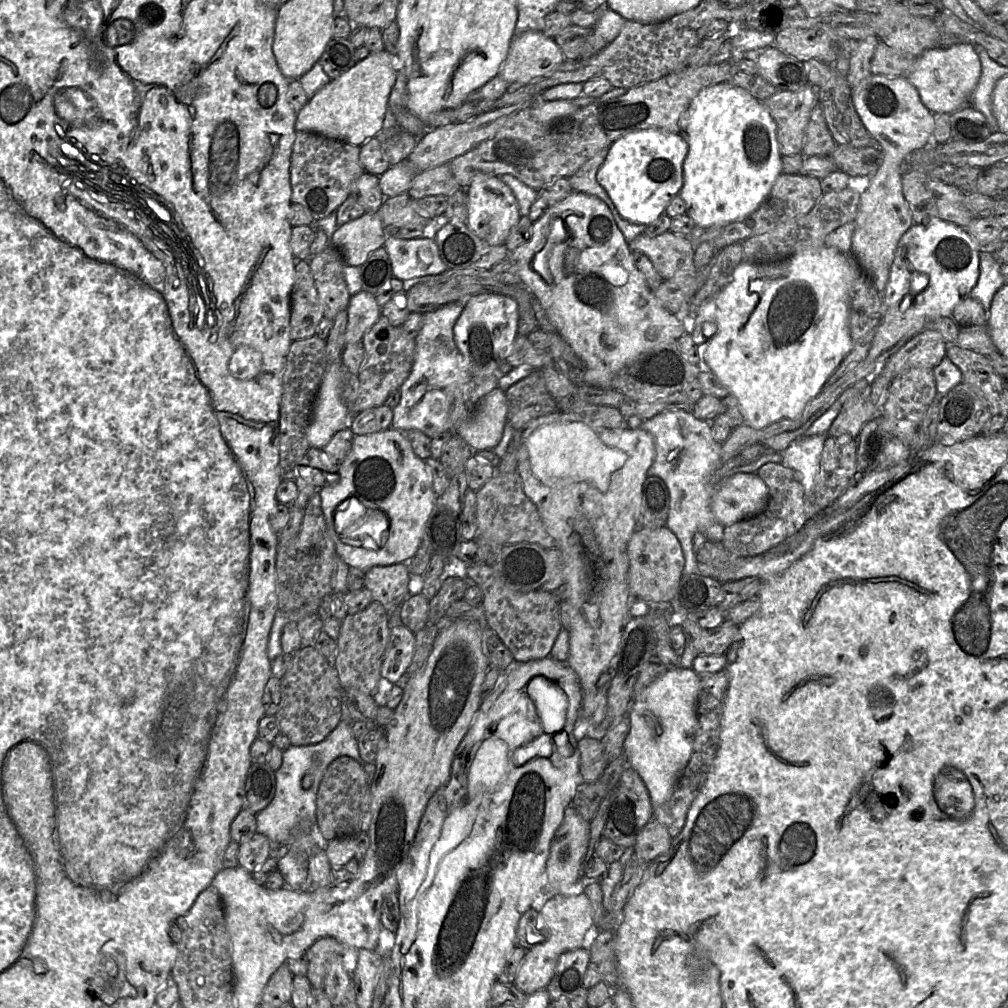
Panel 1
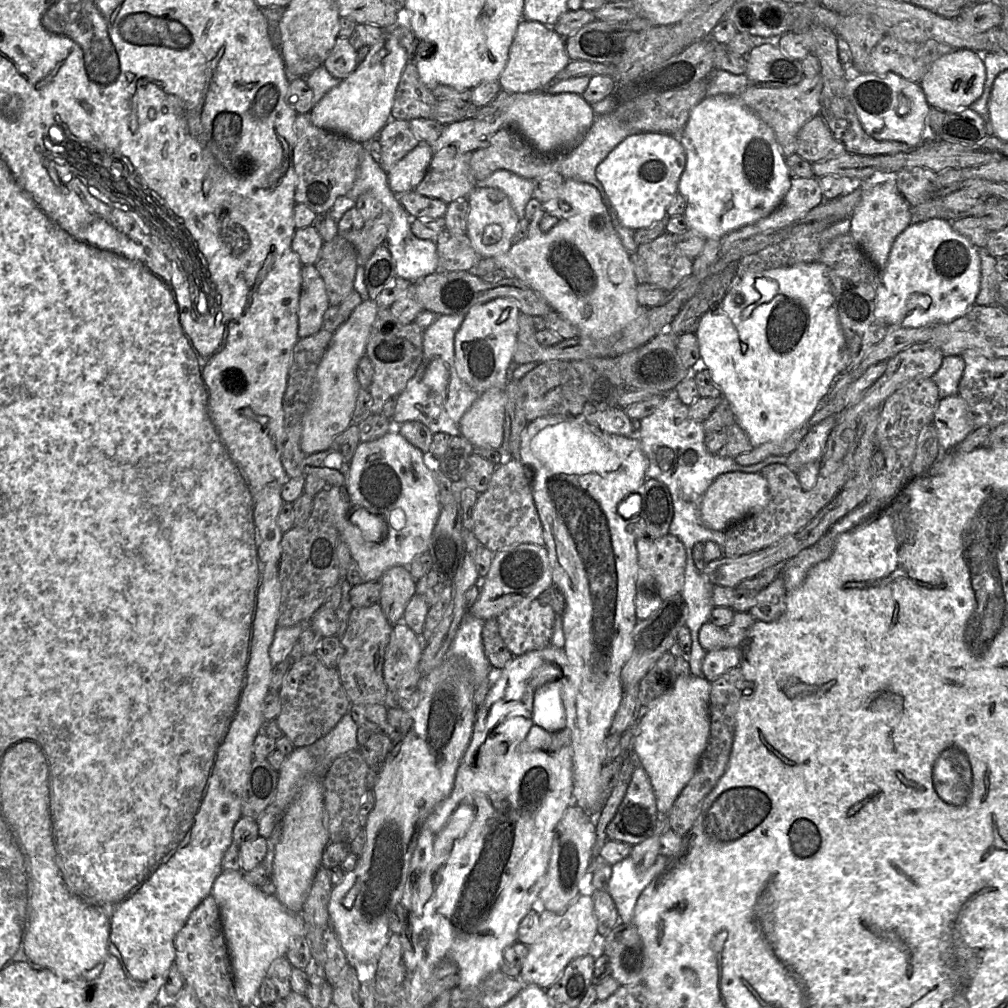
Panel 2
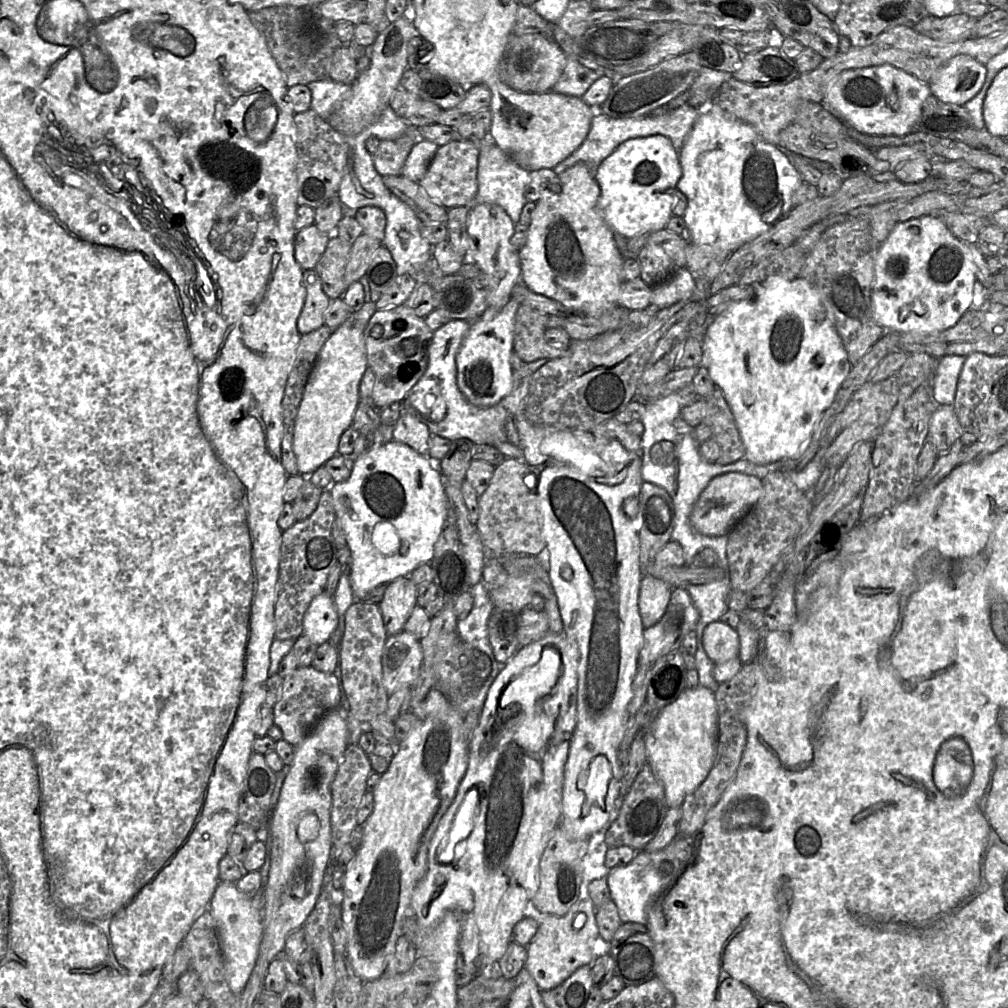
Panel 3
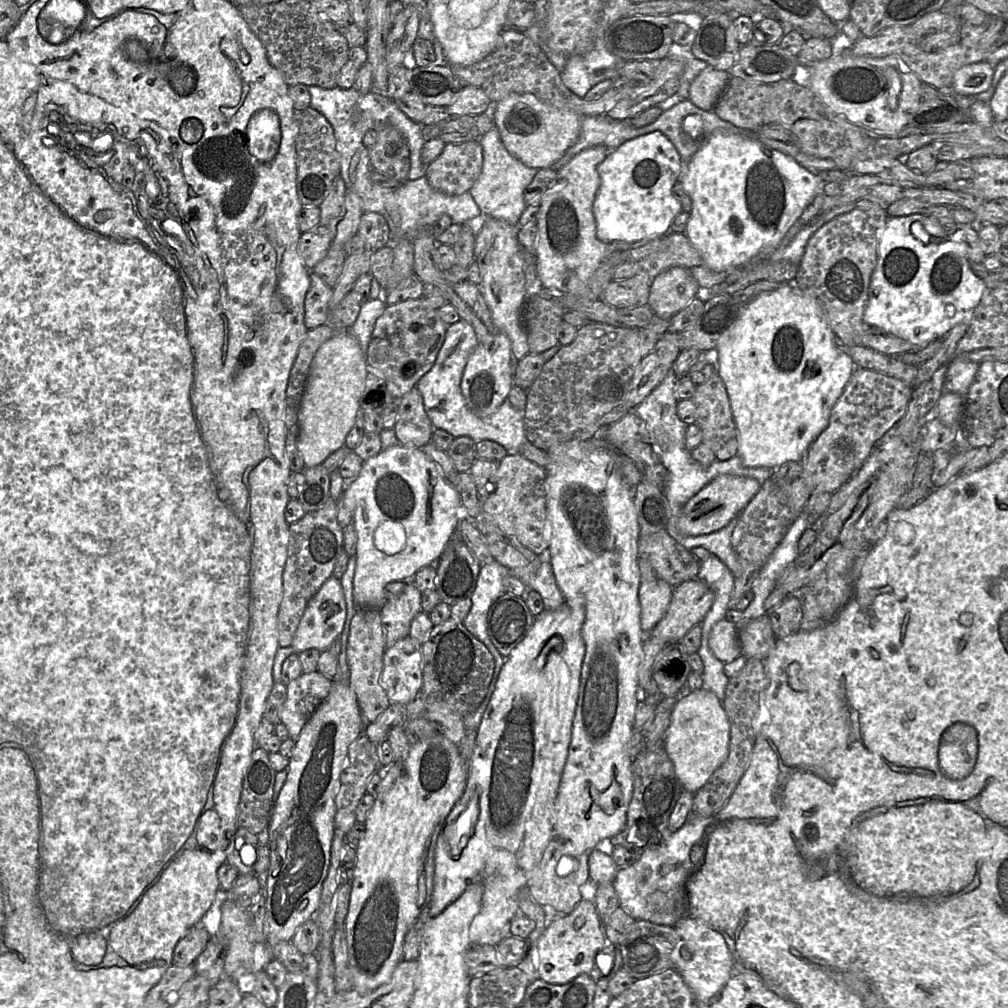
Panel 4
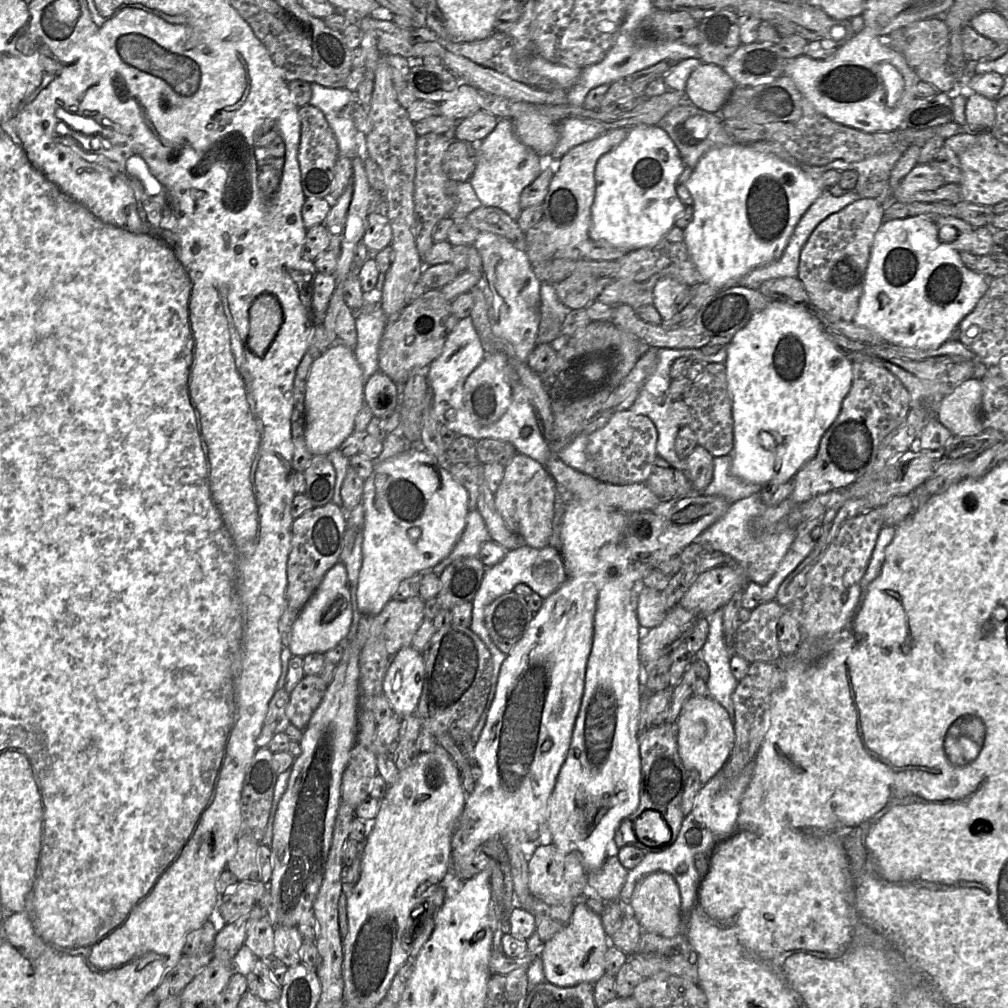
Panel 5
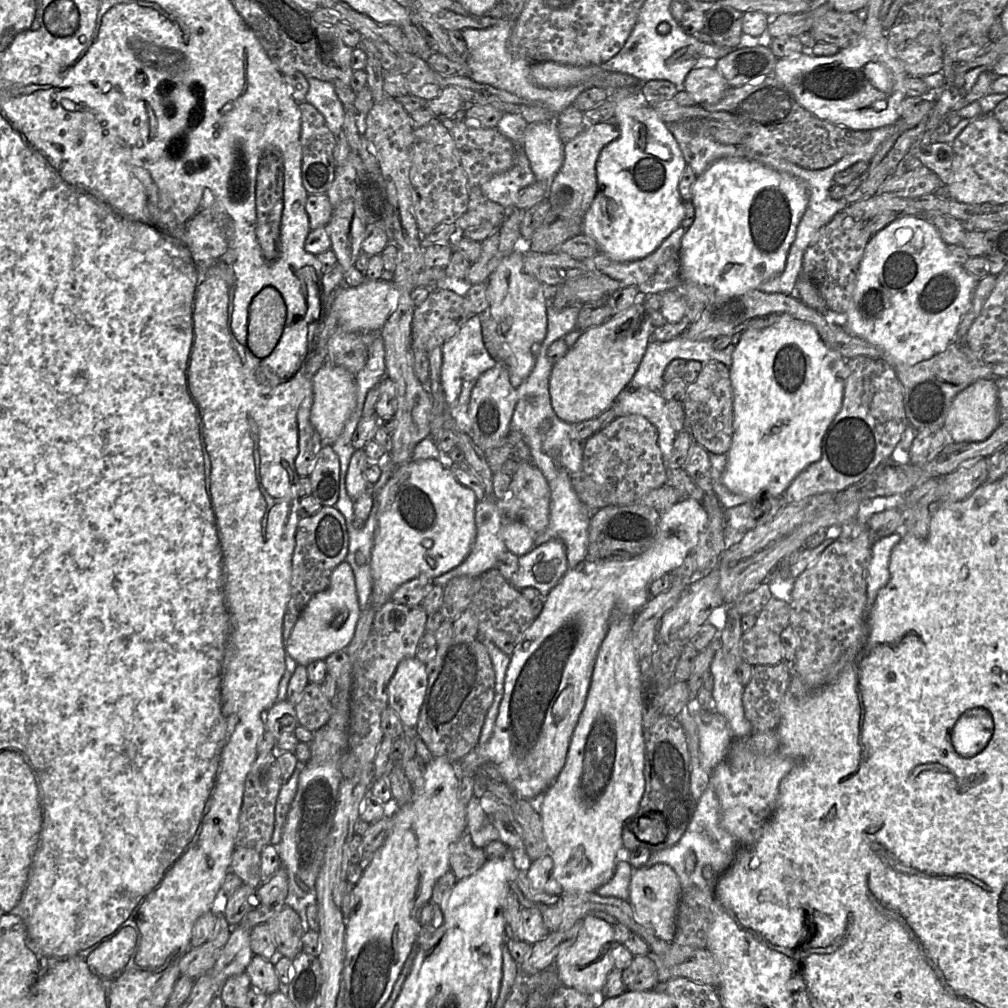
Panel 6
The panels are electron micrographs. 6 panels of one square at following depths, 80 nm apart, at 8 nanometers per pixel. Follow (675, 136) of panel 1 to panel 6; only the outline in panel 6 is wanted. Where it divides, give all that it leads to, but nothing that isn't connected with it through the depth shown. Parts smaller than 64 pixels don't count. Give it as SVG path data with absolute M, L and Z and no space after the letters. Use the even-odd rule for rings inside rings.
M639 87L609 89L607 100L614 105L614 121L620 135L605 146L598 157L597 193L583 218L582 232L596 240L601 252L608 257L626 262L650 255L675 229L681 227L685 210L678 184L687 164L668 124L646 102Z

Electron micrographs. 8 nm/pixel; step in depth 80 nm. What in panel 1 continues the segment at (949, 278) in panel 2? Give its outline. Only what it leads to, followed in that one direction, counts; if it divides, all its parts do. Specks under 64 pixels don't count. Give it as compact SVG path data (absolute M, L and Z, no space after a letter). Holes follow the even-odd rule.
M932 218L927 223L913 224L901 237L888 282L882 292L883 309L913 309L933 321L952 317L957 304L969 296L980 275L980 250L966 228Z

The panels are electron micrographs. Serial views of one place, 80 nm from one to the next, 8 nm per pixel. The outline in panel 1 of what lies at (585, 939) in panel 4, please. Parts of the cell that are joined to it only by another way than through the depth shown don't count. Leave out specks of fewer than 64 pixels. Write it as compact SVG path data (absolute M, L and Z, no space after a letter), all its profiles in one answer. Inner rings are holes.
M585 893L550 899L541 909L541 915L548 930L548 938L527 951L514 980L514 984L527 995L547 988L555 973L559 956L566 951L583 947L586 933L595 926L593 908Z

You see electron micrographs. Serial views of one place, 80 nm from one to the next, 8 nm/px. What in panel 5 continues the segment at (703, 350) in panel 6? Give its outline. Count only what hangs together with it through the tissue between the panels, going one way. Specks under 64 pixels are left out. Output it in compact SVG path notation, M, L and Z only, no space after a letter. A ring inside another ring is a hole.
M722 346L720 351L718 351L717 353L713 355L705 355L701 351L701 349L658 348L658 361L656 368L652 375L647 379L647 381L643 385L638 397L631 406L630 410L632 410L636 414L641 414L651 419L658 432L656 444L658 455L662 457L665 461L667 461L670 464L670 466L686 474L686 461L685 459L679 458L675 451L675 440L681 427L676 423L676 421L672 417L671 405L673 400L670 397L669 393L669 387L672 380L670 377L670 368L674 360L676 360L679 357L690 357L691 359L693 359L694 362L695 361L701 362L704 365L708 363L724 364L727 358L727 350L726 346Z

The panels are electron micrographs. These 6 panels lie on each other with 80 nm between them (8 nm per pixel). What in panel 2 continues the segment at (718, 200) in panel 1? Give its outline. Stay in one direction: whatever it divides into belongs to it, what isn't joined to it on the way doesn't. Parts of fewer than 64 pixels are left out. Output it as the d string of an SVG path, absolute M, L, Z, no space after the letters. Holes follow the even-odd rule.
M720 94L703 98L692 109L680 131L680 142L686 154L685 167L678 184L678 193L686 202L684 217L689 229L707 240L720 238L766 217L780 205L790 188L792 177L774 131L735 95Z

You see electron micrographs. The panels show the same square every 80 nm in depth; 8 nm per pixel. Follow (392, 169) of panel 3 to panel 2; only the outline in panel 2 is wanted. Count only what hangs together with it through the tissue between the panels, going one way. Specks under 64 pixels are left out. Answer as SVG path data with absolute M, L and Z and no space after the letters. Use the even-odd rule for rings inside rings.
M393 118L378 133L377 140L381 144L379 164L386 173L420 143L413 134L409 121Z

